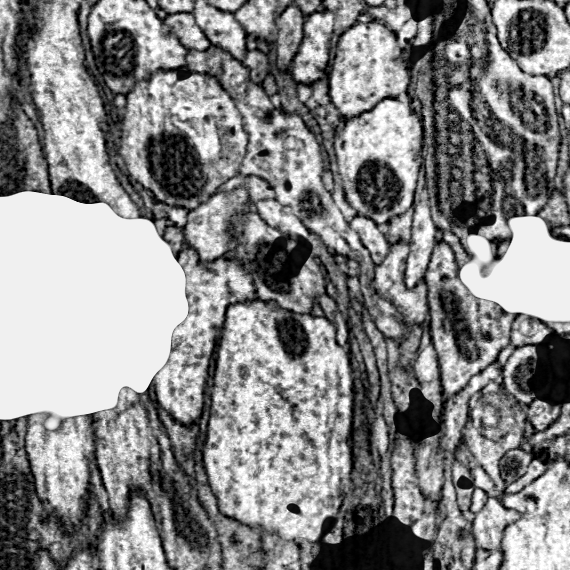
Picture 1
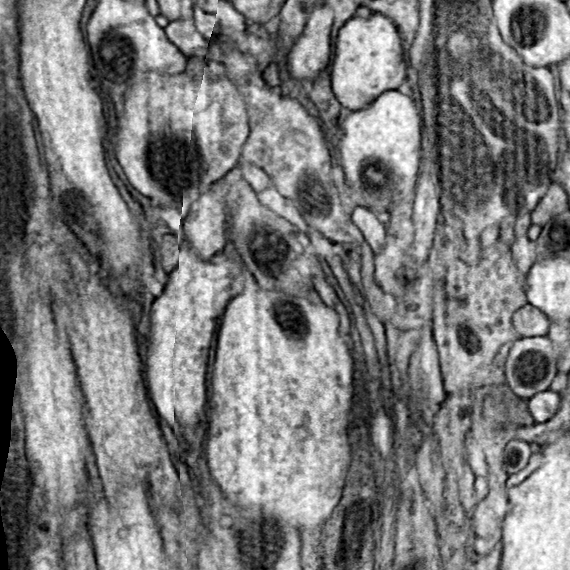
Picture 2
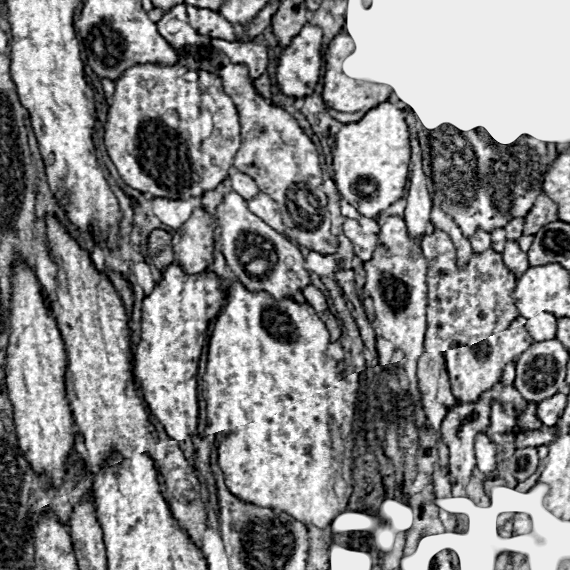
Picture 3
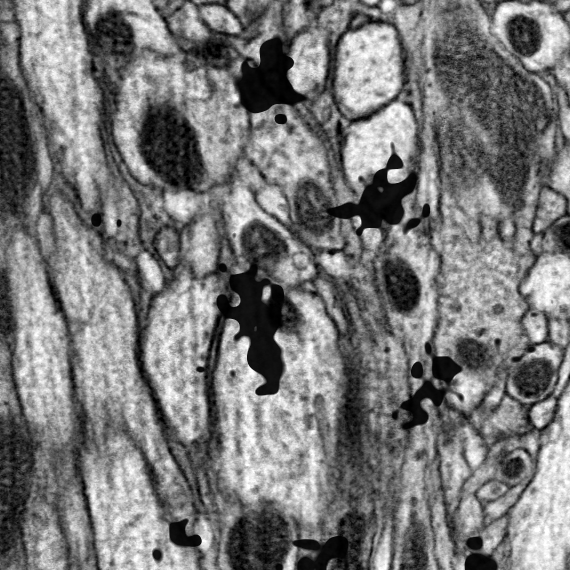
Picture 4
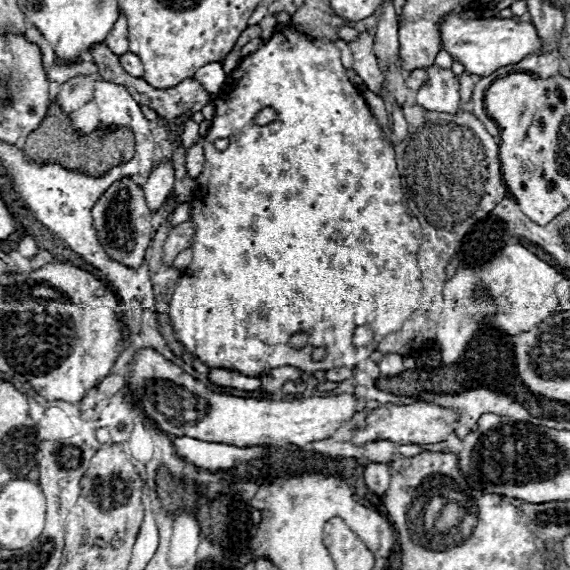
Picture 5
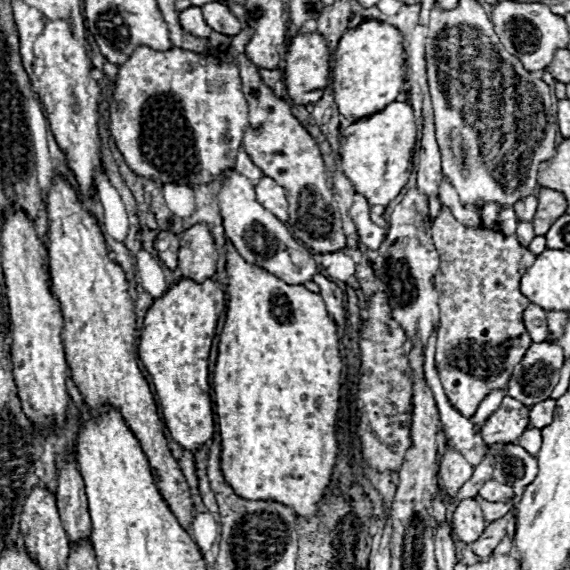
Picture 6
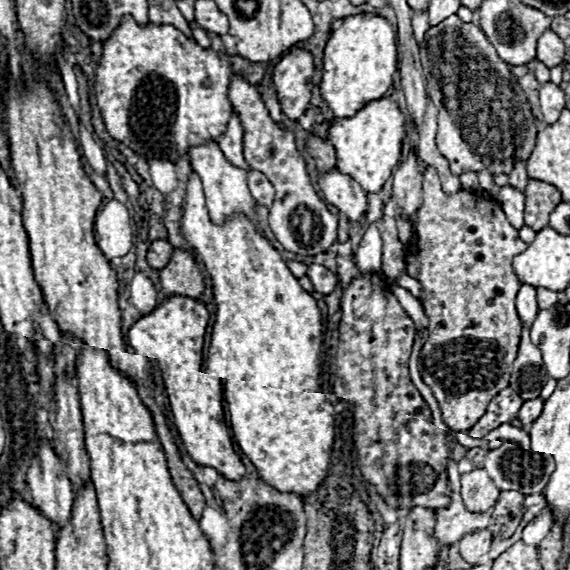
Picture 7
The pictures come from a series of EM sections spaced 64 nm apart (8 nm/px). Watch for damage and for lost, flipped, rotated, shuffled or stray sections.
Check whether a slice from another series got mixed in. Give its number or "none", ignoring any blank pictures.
5

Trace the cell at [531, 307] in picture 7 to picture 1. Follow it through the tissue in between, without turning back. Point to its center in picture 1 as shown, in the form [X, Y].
[527, 331]

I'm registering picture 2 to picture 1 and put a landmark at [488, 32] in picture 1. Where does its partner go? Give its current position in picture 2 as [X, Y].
[488, 24]

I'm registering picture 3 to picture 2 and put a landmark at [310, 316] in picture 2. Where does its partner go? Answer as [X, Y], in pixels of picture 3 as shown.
[301, 328]

